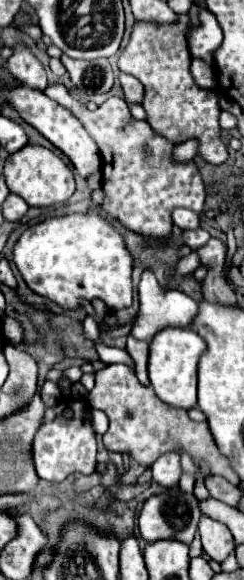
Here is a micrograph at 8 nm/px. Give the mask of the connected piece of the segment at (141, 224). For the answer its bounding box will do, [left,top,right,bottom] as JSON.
[44,83,206,239]

